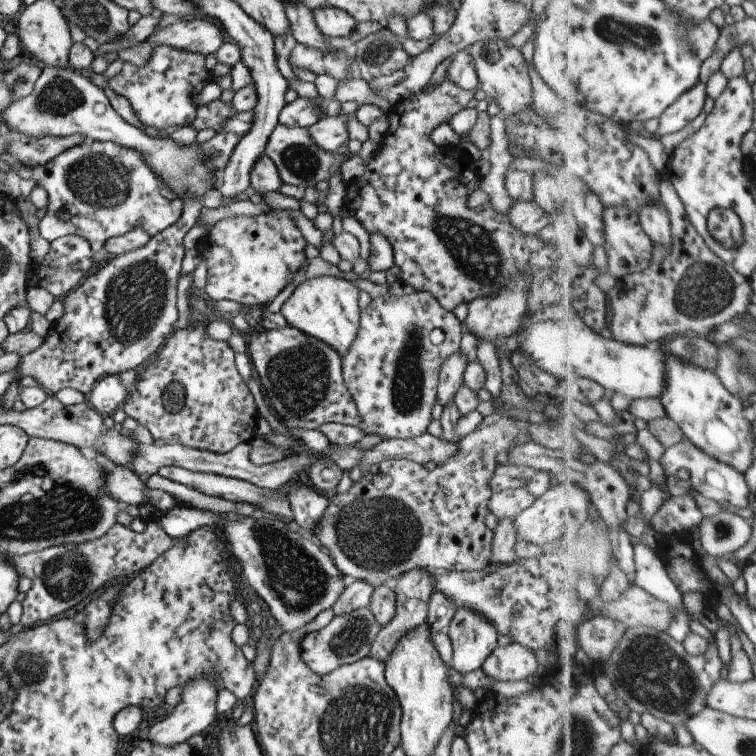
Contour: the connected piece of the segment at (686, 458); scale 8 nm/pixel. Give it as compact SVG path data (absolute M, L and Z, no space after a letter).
M686 438L684 443L668 449L667 454L660 462L667 477L677 477L678 471L681 468L690 471L692 488L698 490L698 492L711 500L718 503L728 501L729 504L741 508L750 506L750 500L748 498L750 498L751 487L747 482L747 477L742 472L736 470L736 468L706 454L704 450L695 446L688 438Z

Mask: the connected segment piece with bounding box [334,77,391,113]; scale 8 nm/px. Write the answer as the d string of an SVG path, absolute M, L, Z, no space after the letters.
M349 77L339 80L334 99L340 102L355 100L360 104L374 104L387 113L389 113L391 108L388 101L373 93L368 81L363 78L355 79Z

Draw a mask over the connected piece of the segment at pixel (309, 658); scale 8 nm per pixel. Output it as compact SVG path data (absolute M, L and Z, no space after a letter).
M362 608L344 616L334 616L320 630L309 632L301 642L302 660L312 669L312 672L324 676L340 666L349 665L370 655L370 646L380 632L381 626L374 620L374 614L369 608Z

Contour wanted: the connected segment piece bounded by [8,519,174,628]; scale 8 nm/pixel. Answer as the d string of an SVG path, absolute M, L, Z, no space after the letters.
M151 519L146 521L142 533L116 523L104 536L88 542L62 544L22 556L8 555L10 564L16 568L16 572L33 582L21 602L23 606L21 624L25 628L32 628L36 624L50 622L52 618L76 606L78 602L86 600L98 588L106 587L106 582L144 570L172 544L174 538L164 532L159 520Z

